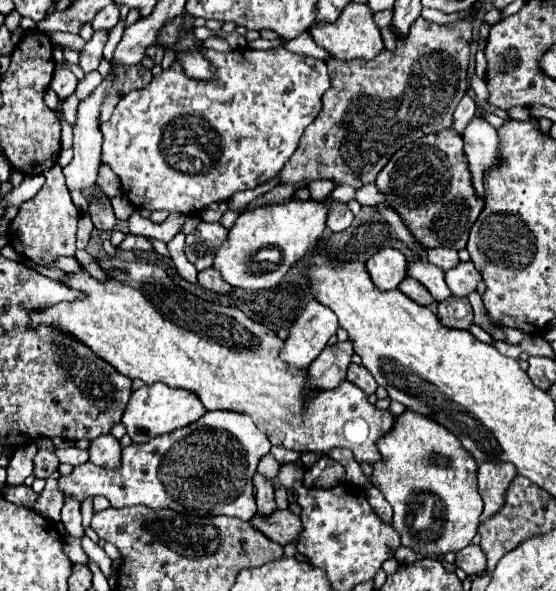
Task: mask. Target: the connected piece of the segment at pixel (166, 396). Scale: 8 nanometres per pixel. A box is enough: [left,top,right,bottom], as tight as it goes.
[122,383,206,443]

